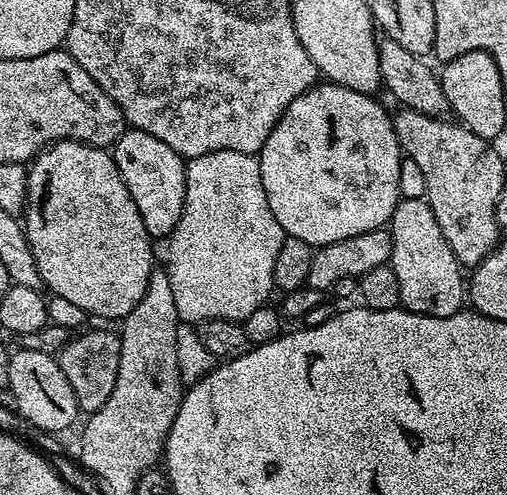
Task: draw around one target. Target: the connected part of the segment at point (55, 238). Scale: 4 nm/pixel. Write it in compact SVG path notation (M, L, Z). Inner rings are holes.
M56 141L54 145L44 149L34 161L30 162L27 170L27 204L23 207L21 220L43 285L51 288L50 292L54 296L77 303L77 307L84 309L92 318L116 317L116 319L122 319L129 315L129 311L133 311L133 307L137 307L141 295L145 295L147 284L151 281L153 238L145 231L145 223L141 223L141 211L137 211L137 203L133 203L133 195L129 195L129 187L125 187L125 183L121 179L121 171L117 171L114 156L107 149L98 149L80 141Z

